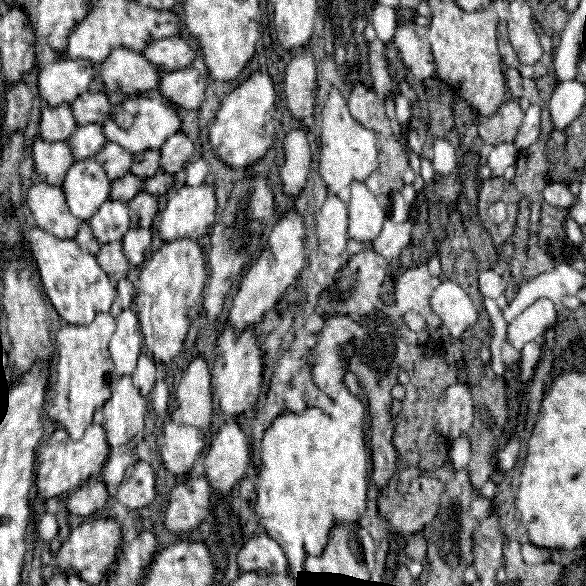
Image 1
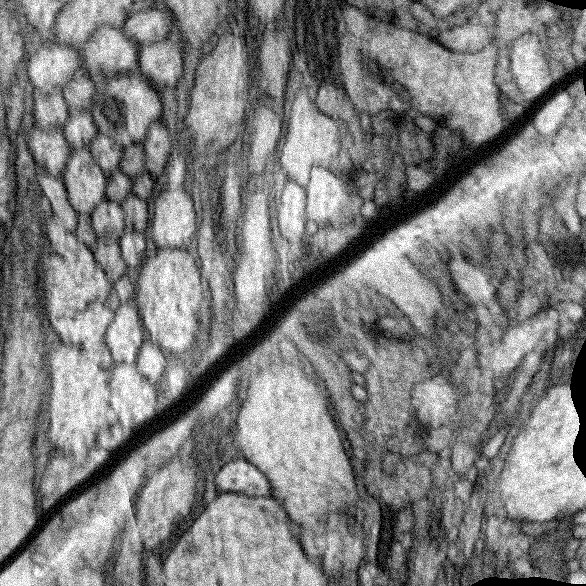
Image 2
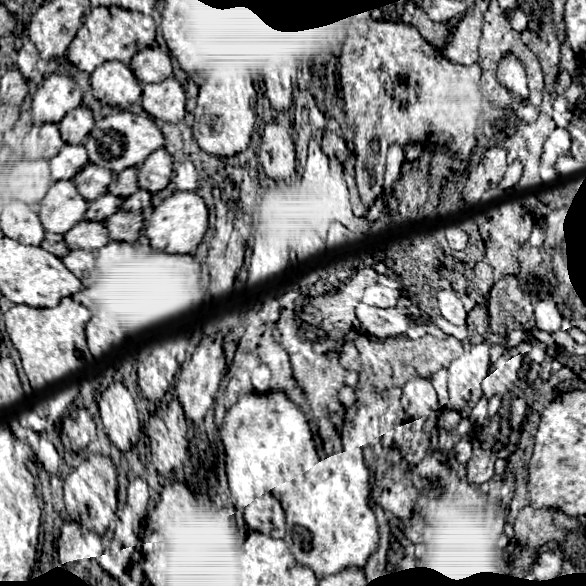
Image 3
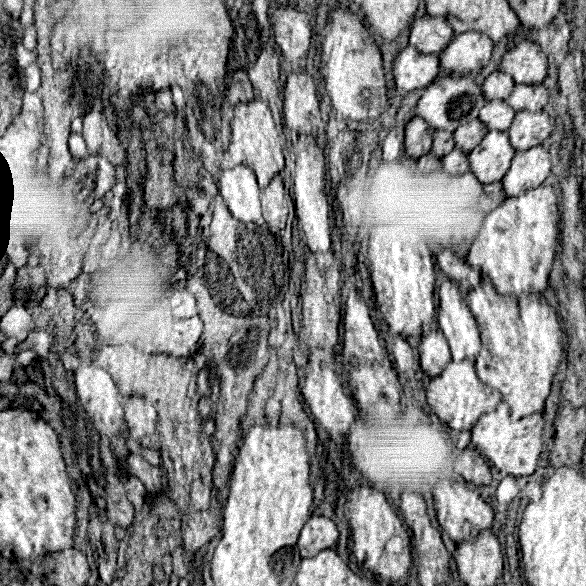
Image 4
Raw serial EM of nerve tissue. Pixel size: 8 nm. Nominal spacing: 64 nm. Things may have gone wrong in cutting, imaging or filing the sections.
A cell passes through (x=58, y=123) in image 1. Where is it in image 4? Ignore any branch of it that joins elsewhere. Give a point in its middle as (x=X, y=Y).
(x=532, y=96)

